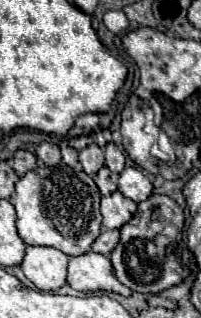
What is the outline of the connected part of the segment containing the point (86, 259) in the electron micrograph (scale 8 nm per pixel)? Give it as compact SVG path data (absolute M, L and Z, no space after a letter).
M86 252L80 256L68 257L66 281L80 292L116 292L130 296L132 290L118 282L112 264L106 256L96 252Z

